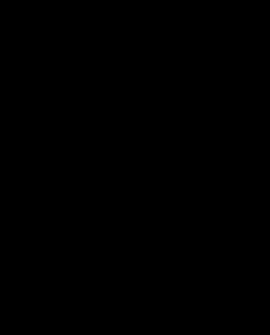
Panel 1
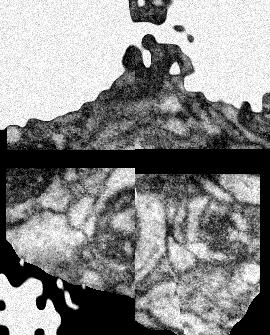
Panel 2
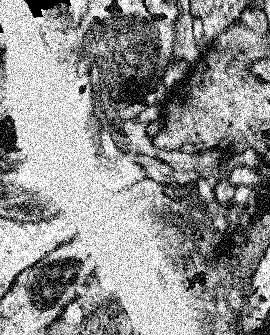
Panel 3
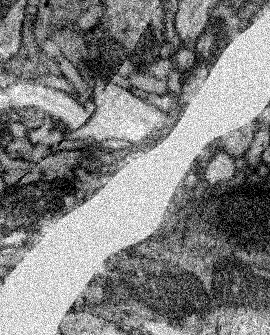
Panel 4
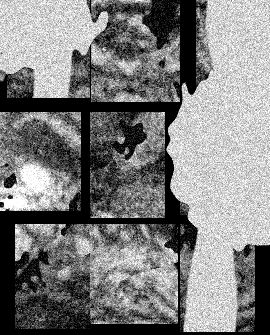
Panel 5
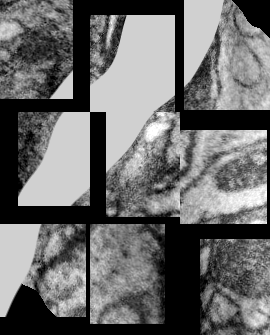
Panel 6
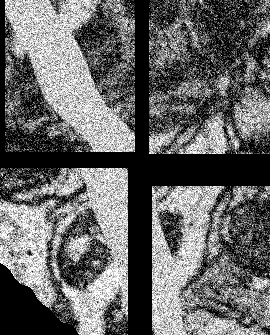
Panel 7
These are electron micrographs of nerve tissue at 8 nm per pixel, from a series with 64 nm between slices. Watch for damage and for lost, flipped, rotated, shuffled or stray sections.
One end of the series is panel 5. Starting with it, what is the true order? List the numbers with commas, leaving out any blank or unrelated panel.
5, 2, 4, 7, 6, 3

